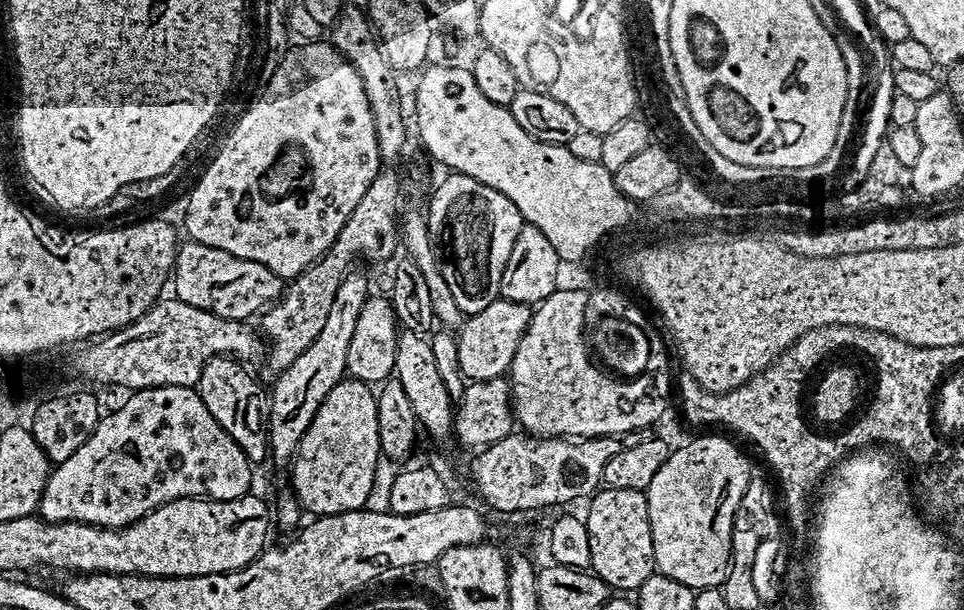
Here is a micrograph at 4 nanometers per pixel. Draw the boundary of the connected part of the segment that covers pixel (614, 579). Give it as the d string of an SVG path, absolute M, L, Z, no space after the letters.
M604 486L587 501L587 504L586 523L590 538L591 571L598 578L605 580L609 589L637 590L656 568L647 495L638 490L618 490Z

